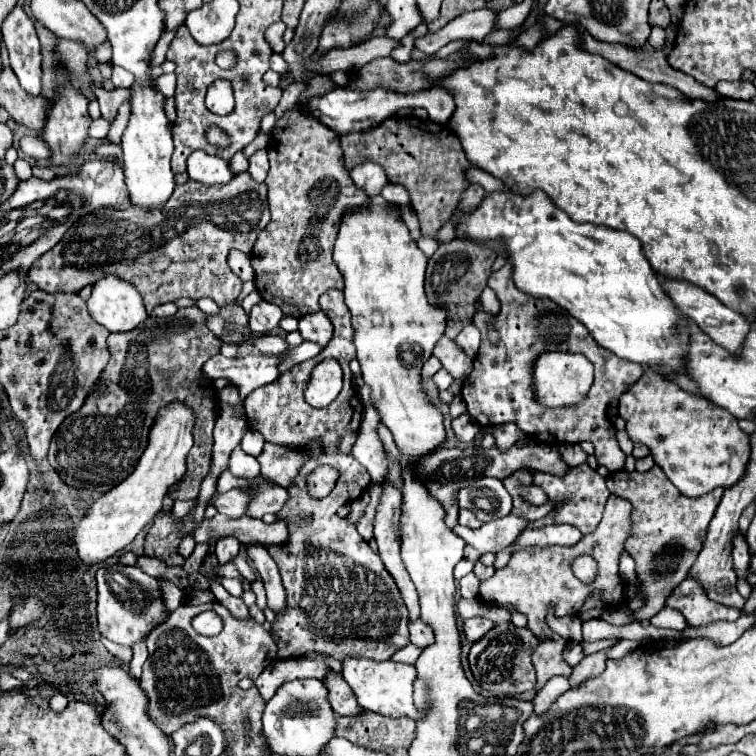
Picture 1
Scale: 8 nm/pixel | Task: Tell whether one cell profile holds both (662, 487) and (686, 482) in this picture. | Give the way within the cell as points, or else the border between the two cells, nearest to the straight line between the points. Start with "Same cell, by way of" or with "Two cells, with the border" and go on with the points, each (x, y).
Two cells, with the border (655, 464), (658, 464), (666, 472), (668, 479), (686, 497), (701, 497), (706, 493), (711, 493), (718, 487), (723, 487), (725, 490)

